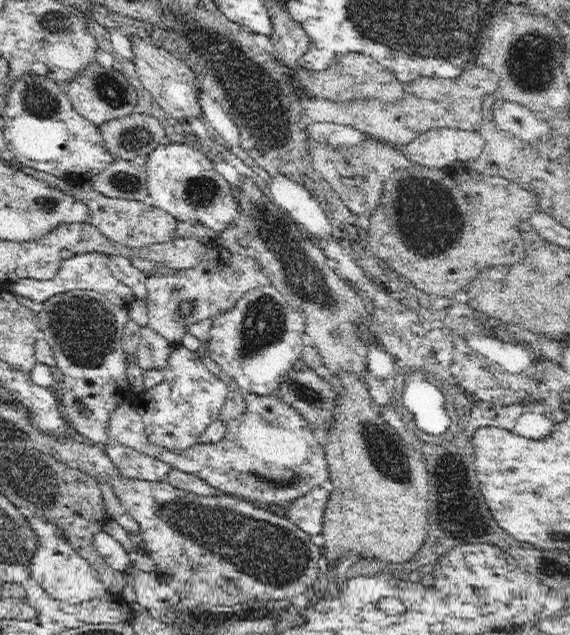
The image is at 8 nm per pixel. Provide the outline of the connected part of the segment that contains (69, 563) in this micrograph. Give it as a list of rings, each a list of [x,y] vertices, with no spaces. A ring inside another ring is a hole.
[[[29,517],[29,522],[39,535],[39,542],[41,542],[39,551],[31,560],[31,573],[36,582],[42,584],[54,598],[58,600],[66,598],[70,602],[76,602],[76,600],[84,602],[84,600],[102,596],[106,592],[96,568],[76,554],[72,547],[68,547],[68,543],[64,541],[64,537],[58,533],[54,525],[46,523],[47,521],[40,517]]]

